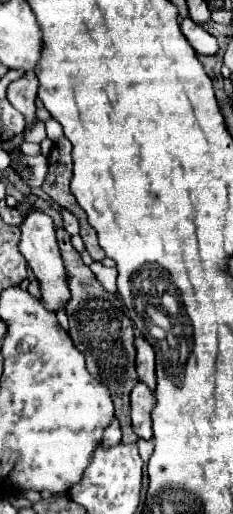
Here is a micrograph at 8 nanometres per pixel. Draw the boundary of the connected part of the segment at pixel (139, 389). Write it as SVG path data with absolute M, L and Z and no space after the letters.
M138 382L130 394L132 402L132 428L142 440L152 440L152 418L150 412L154 408L154 394L152 390Z

